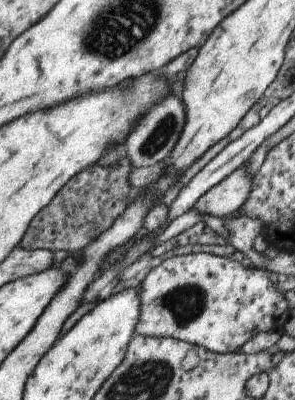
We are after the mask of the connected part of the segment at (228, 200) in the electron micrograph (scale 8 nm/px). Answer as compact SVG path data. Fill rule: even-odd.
M241 166L202 194L191 209L221 218L237 212L249 196L253 177Z

